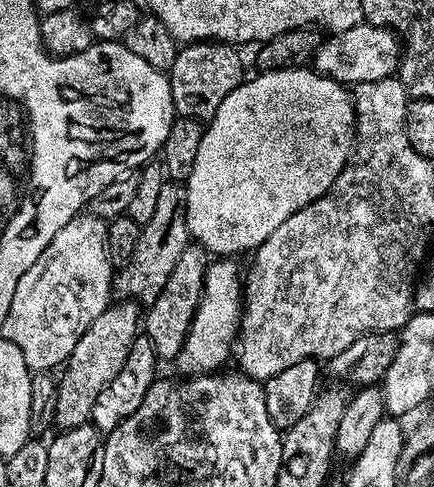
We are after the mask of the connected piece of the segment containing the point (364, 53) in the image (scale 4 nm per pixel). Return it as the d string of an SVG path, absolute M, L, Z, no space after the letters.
M362 22L326 35L319 50L315 50L311 67L321 76L330 76L340 84L352 86L394 75L398 71L402 51L403 44L397 33L390 28Z

